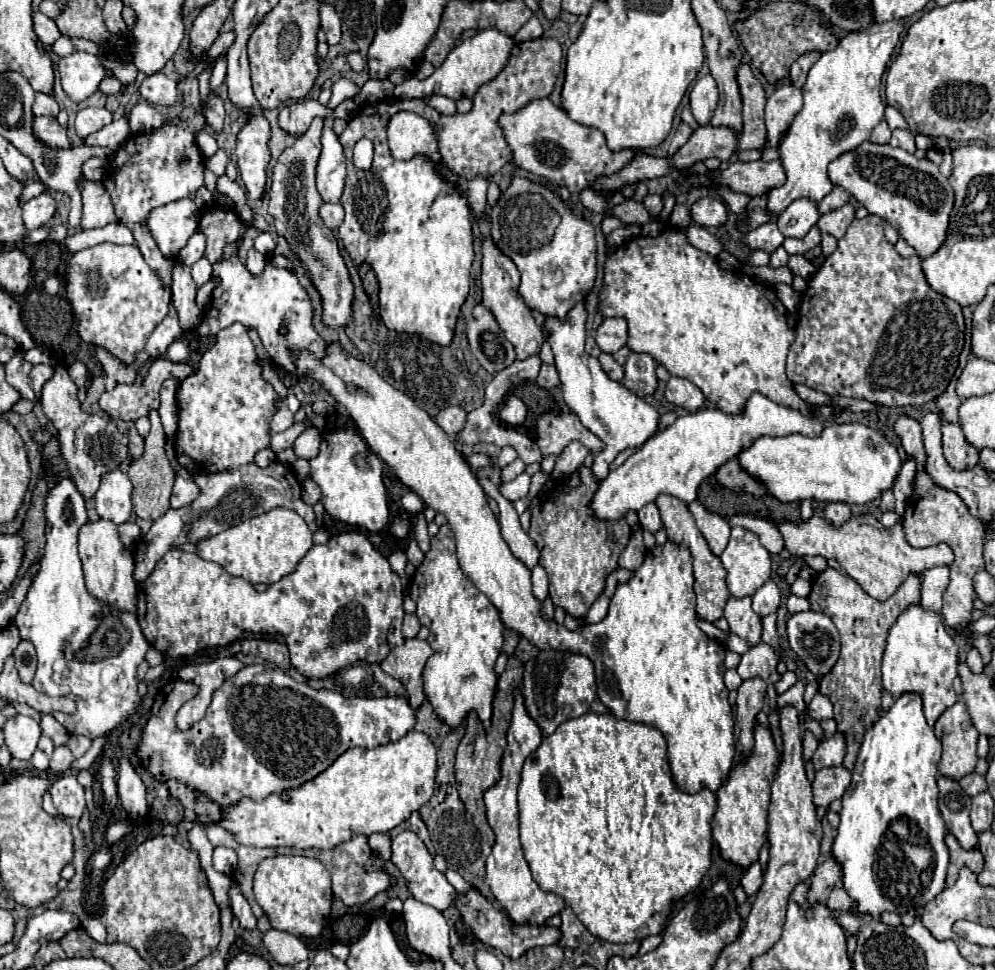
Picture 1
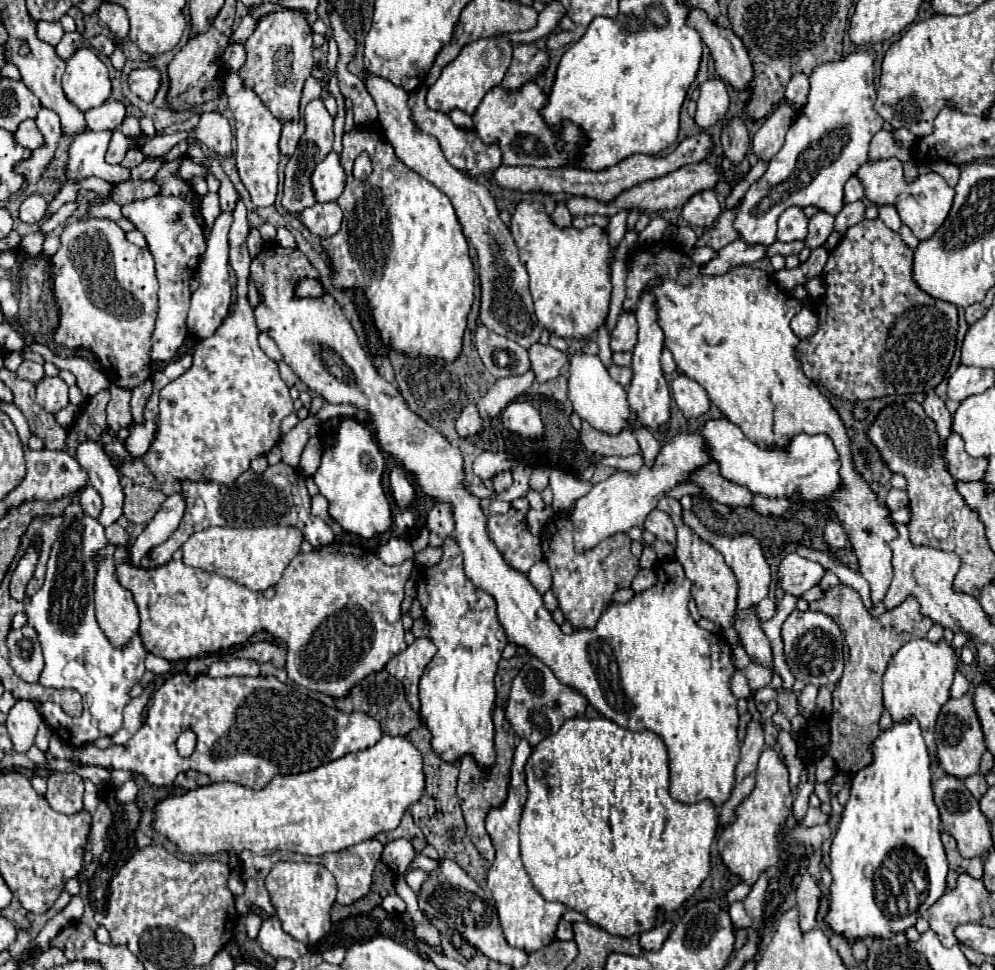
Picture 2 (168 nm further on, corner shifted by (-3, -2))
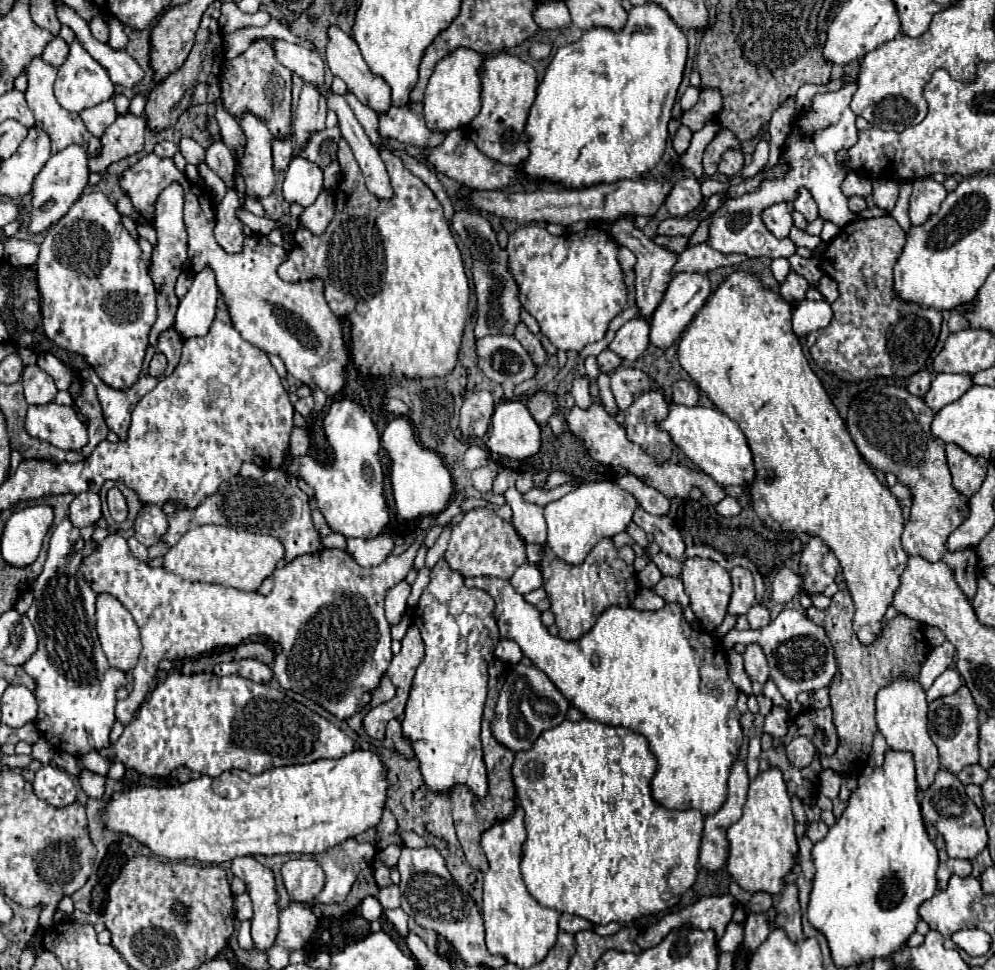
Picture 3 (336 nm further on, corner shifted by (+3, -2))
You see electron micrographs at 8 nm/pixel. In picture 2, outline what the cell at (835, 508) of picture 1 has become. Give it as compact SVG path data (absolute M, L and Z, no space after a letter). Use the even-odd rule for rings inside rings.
M829 520L827 522L823 536L825 536L825 542L831 548L845 548L847 540L849 540L847 534L845 534L845 530L843 530L843 526L841 526L841 522L837 522L837 520Z

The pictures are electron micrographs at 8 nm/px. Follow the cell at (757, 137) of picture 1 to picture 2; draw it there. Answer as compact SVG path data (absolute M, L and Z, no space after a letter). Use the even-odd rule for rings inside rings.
M691 10L689 24L701 34L715 60L715 70L735 90L745 92L753 80L753 64L743 42L731 28L721 28L707 18L701 10Z

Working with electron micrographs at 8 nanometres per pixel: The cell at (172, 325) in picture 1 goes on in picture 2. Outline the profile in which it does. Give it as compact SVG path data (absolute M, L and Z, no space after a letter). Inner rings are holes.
M193 190L187 196L163 196L157 194L145 200L133 200L121 206L123 216L135 224L135 228L145 236L147 250L155 258L155 270L159 280L159 314L155 322L155 332L151 336L151 358L169 362L187 336L187 310L189 310L189 282L197 272L199 258L205 252L205 240L201 226L197 222Z

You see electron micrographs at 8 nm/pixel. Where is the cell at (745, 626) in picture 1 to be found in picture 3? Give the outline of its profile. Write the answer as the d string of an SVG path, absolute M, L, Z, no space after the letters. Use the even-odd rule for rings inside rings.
M749 644L743 658L745 658L745 672L749 680L765 684L769 680L769 666L767 666L763 650L757 644Z

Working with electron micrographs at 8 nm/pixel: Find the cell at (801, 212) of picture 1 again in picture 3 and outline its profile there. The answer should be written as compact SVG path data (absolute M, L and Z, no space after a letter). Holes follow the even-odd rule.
M777 202L777 204L771 204L769 208L765 208L761 212L761 220L775 238L789 236L789 226L793 226L789 204L785 204L785 202Z

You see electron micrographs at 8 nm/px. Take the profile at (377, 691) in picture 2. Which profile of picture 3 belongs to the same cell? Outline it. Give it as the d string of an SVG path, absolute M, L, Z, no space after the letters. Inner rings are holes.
M383 676L381 686L373 692L371 708L377 707L379 704L383 704L383 702L389 702L393 696L395 696L395 688L393 688L393 684L389 682L389 678L387 678L387 676Z

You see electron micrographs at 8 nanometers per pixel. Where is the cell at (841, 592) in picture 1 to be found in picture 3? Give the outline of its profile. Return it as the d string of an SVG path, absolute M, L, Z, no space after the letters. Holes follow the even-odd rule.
M839 590L831 598L829 610L817 610L815 606L811 606L807 610L807 616L811 622L821 626L825 630L825 634L829 636L833 650L835 650L837 668L839 668L837 678L833 678L833 682L829 686L833 724L837 728L839 748L833 756L827 758L827 766L831 770L839 772L841 776L857 776L867 766L873 734L877 732L877 724L875 724L875 694L877 694L877 690L885 688L887 684L891 684L899 678L915 680L919 676L921 666L925 664L925 660L929 656L929 652L927 652L929 646L921 632L921 624L903 614L899 614L897 618L887 622L881 636L871 646L863 646L851 628L853 600L847 590Z

